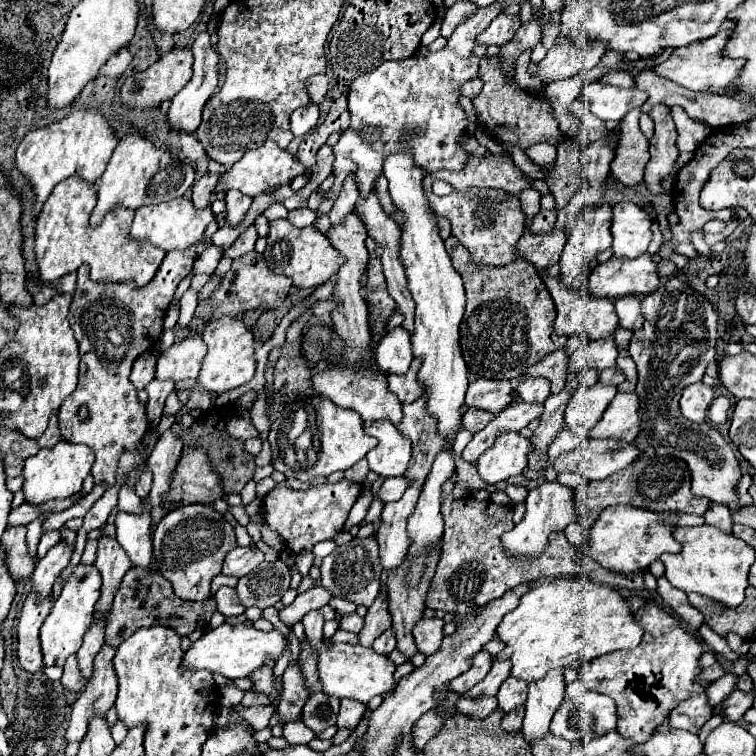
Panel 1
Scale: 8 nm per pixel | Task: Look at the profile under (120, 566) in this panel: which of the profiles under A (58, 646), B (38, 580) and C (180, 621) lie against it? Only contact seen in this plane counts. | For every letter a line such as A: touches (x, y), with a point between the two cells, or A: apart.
A: touches (101, 585)
B: apart
C: touches (116, 590)

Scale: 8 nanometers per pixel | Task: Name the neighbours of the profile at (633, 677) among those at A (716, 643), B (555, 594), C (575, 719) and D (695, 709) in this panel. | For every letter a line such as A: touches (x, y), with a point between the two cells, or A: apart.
A: touches (700, 639)
B: touches (625, 649)
C: touches (608, 697)
D: touches (683, 701)

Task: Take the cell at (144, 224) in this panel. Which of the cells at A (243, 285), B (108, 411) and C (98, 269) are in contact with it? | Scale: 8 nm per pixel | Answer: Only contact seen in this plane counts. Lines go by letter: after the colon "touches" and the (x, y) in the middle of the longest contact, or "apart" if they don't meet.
A: apart
B: touches (184, 248)
C: touches (142, 239)

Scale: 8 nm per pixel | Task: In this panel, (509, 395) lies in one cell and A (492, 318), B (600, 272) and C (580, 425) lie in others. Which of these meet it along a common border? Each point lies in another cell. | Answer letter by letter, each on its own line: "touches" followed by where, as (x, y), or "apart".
A: touches (496, 378)
B: apart
C: apart

